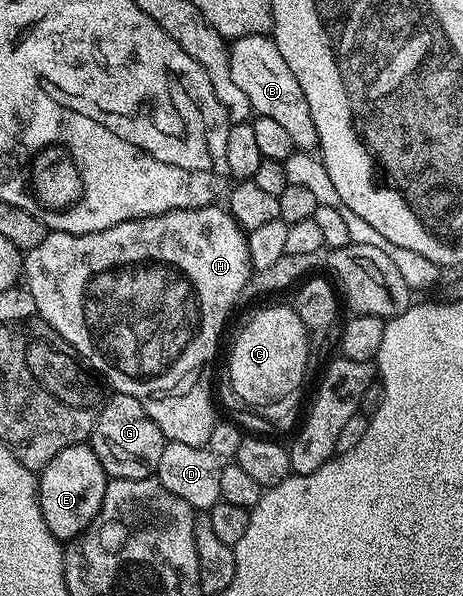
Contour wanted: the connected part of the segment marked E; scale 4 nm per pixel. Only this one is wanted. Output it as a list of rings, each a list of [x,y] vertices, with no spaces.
[[[84,442],[61,450],[61,454],[57,454],[57,458],[53,458],[53,462],[46,464],[38,473],[37,479],[41,518],[45,526],[49,526],[61,542],[70,542],[87,529],[97,510],[101,510],[101,498],[105,498],[109,477],[90,443]]]

